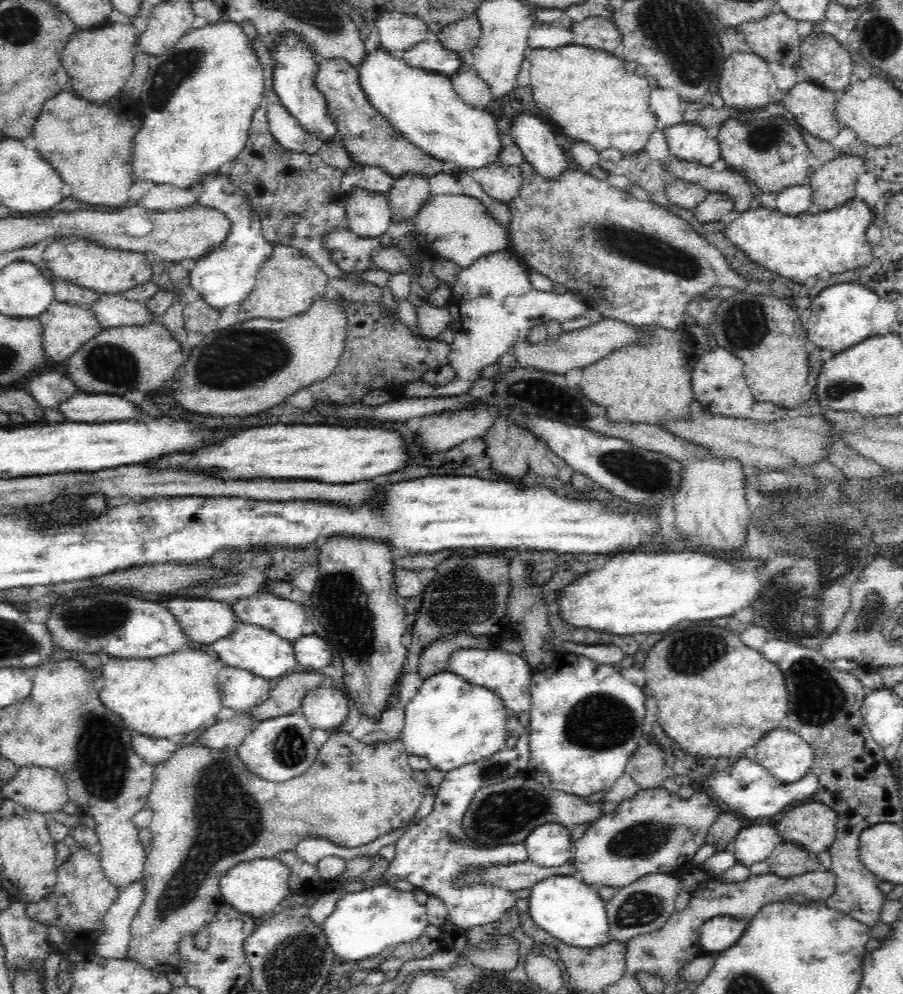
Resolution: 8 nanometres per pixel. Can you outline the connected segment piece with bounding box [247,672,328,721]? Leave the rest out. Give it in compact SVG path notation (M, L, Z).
M297 672L286 675L275 681L267 699L262 701L262 704L248 709L247 714L250 718L263 721L277 716L286 716L288 713L298 713L303 696L306 696L310 689L328 684L326 681L328 682L317 672Z

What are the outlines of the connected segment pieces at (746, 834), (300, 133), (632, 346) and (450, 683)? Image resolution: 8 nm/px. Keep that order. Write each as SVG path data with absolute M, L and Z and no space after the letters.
M746 824L736 834L730 849L740 864L750 867L764 862L782 842L784 840L772 825Z
M265 104L267 123L272 137L283 150L313 155L324 143L310 134L281 104Z
M639 325L635 328L637 334L645 336L647 343L624 343L602 357L594 364L581 369L581 380L578 388L580 393L594 405L606 409L606 417L610 423L636 423L659 426L660 418L670 418L670 421L682 421L688 418L688 413L695 409L691 386L691 372L695 359L690 362L684 350L684 334L681 327L665 328L664 325Z
M448 670L424 680L407 703L400 740L408 754L424 756L432 768L450 772L462 765L489 758L503 748L509 716L498 694L483 686L470 684Z

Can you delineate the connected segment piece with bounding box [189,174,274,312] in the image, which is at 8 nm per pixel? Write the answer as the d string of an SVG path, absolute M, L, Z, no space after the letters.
M228 174L206 177L200 180L198 185L202 192L196 203L224 212L231 222L226 244L198 259L190 270L189 284L201 294L203 302L206 302L211 310L220 312L230 304L241 304L250 294L255 285L258 268L272 256L274 243L263 235L260 217L252 209L248 196L242 190L236 189Z

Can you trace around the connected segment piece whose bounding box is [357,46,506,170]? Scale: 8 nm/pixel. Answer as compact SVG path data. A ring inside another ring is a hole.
M378 48L367 54L365 63L357 67L360 72L360 85L364 89L369 103L398 129L405 139L422 152L429 153L430 156L440 161L456 162L464 170L477 170L482 166L488 166L495 160L500 160L500 148L506 145L502 140L501 132L496 126L492 113L488 114L488 109L474 108L457 95L452 87L452 81L448 77L429 73L427 70L414 68L405 64L404 60L391 56L388 50Z

